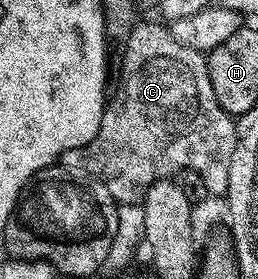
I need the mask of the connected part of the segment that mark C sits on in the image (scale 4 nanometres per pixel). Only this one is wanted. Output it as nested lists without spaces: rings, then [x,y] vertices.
[[[142,21],[132,29],[132,37],[128,37],[122,51],[122,82],[115,90],[119,91],[115,95],[113,92],[103,106],[102,124],[96,137],[92,137],[87,147],[68,149],[60,160],[61,166],[68,171],[77,172],[78,166],[82,166],[81,170],[89,178],[103,183],[119,205],[141,204],[155,179],[177,176],[180,169],[196,169],[196,173],[204,177],[204,185],[211,196],[225,196],[228,165],[238,144],[235,116],[229,115],[220,101],[216,101],[216,93],[212,93],[206,55],[180,44],[161,22],[158,23]]]

